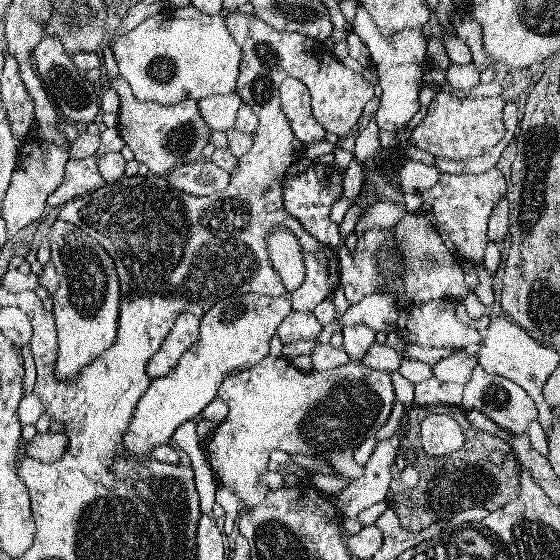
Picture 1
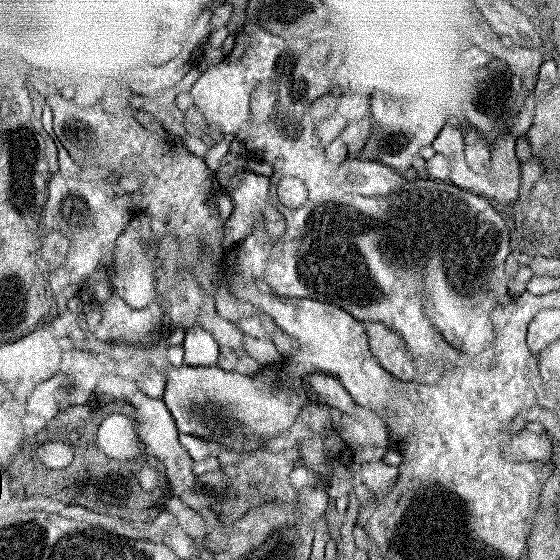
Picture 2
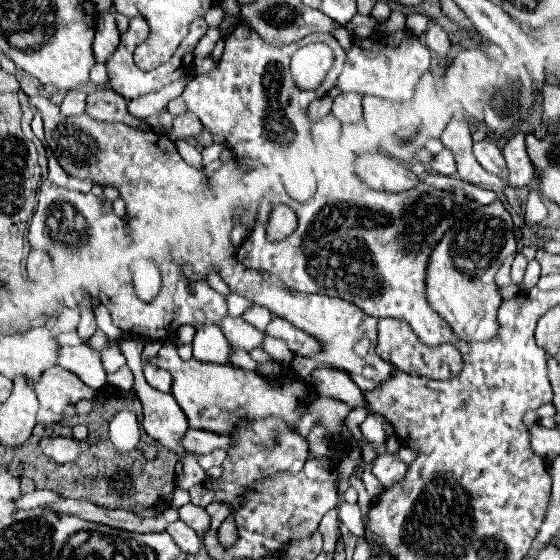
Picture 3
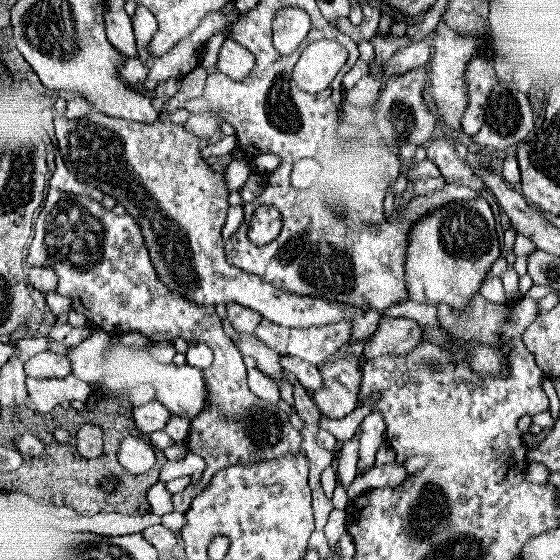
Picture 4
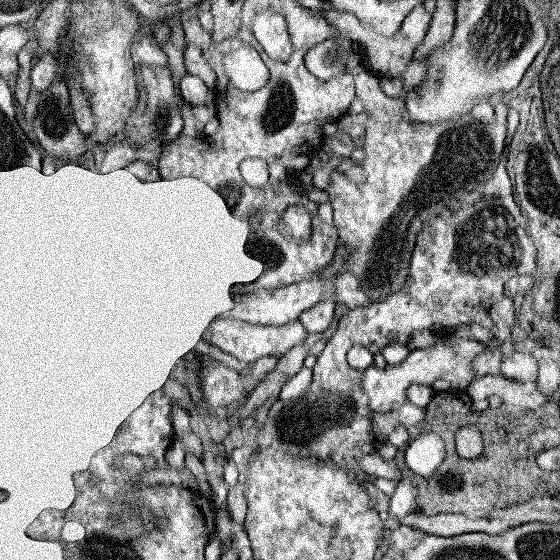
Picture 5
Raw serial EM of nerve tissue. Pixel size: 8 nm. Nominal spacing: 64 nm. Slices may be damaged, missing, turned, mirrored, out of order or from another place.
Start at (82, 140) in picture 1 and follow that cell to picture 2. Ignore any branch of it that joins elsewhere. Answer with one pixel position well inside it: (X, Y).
(478, 155)

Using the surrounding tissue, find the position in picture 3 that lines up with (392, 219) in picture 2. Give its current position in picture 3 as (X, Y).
(402, 214)

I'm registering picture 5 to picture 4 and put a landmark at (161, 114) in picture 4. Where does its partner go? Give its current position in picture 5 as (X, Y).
(398, 114)

